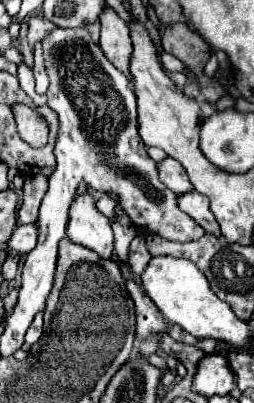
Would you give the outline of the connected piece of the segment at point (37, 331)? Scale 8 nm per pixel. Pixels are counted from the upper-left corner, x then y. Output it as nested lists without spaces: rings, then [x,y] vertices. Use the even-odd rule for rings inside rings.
[[[38,312],[34,320],[32,320],[32,324],[30,324],[30,328],[28,328],[28,331],[25,335],[25,344],[31,346],[42,336],[43,334],[43,312]]]

